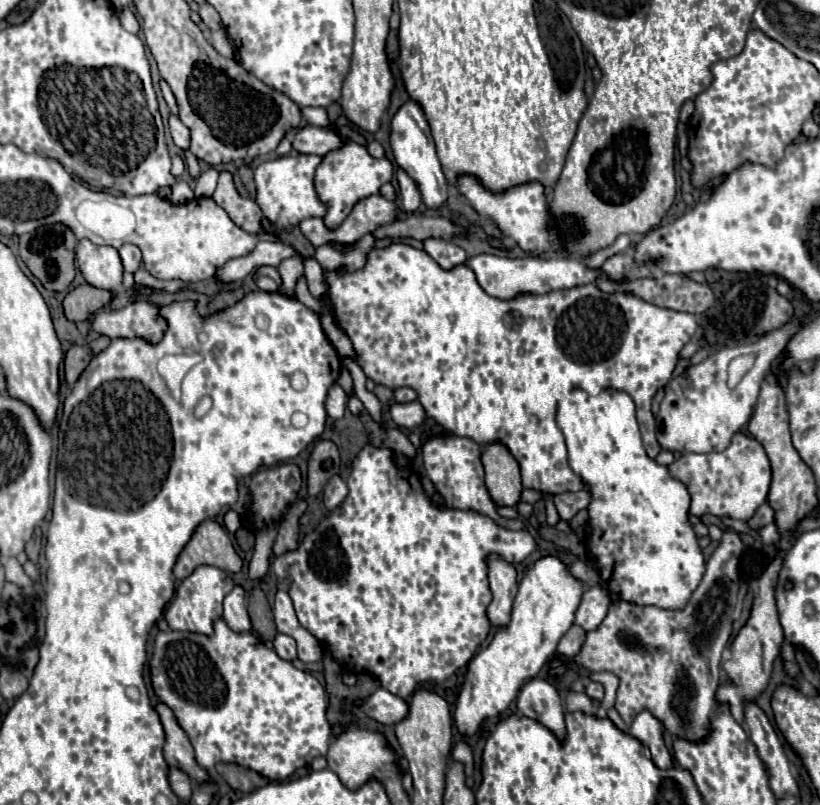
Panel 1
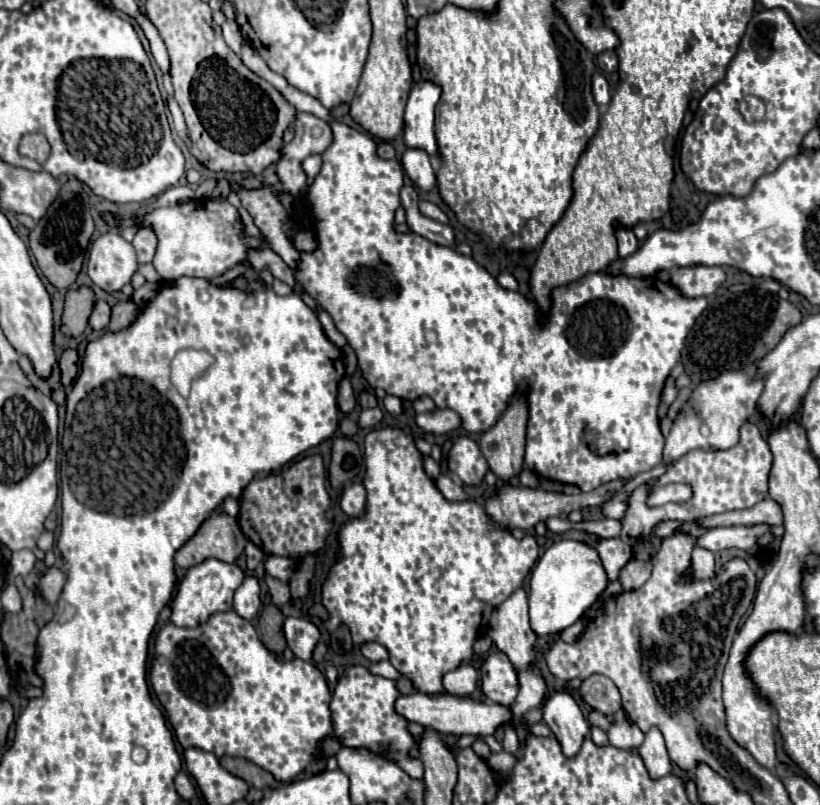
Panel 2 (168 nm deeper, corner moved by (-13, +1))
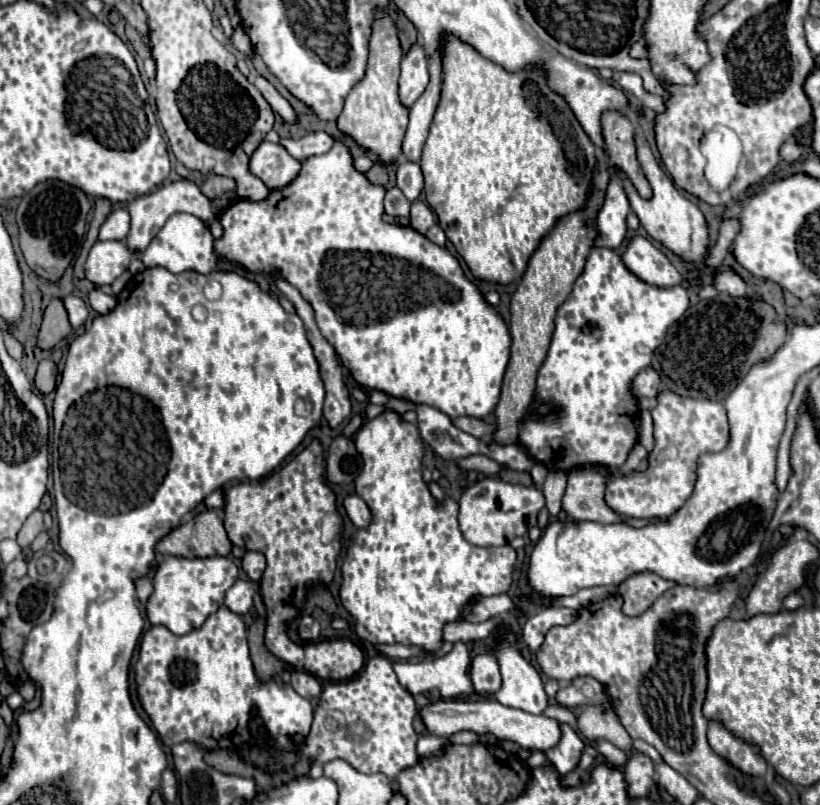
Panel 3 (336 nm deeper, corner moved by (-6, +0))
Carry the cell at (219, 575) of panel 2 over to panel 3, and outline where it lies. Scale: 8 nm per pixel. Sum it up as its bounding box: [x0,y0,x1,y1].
[146,557,238,635]

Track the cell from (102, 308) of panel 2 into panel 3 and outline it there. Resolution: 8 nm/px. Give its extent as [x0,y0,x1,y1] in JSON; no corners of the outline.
[64,295,88,329]

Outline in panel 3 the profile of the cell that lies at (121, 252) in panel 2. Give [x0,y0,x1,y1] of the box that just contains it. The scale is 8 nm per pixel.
[86,241,132,285]

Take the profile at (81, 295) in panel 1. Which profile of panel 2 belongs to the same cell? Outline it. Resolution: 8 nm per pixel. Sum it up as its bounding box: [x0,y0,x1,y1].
[61,286,95,338]

